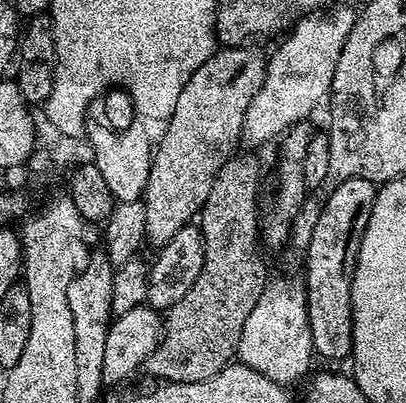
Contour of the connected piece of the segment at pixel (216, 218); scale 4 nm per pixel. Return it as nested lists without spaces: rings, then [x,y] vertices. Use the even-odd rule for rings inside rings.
[[[237,152],[227,160],[218,171],[213,187],[205,198],[204,206],[197,216],[199,229],[203,232],[205,242],[205,266],[201,266],[201,274],[197,274],[197,282],[189,286],[189,294],[181,298],[172,308],[166,309],[163,323],[163,335],[159,345],[149,354],[145,372],[159,382],[205,382],[205,378],[213,378],[222,368],[236,359],[238,343],[245,320],[257,305],[258,298],[266,290],[269,283],[267,264],[259,253],[261,249],[261,212],[255,205],[259,192],[261,166],[256,153]]]

